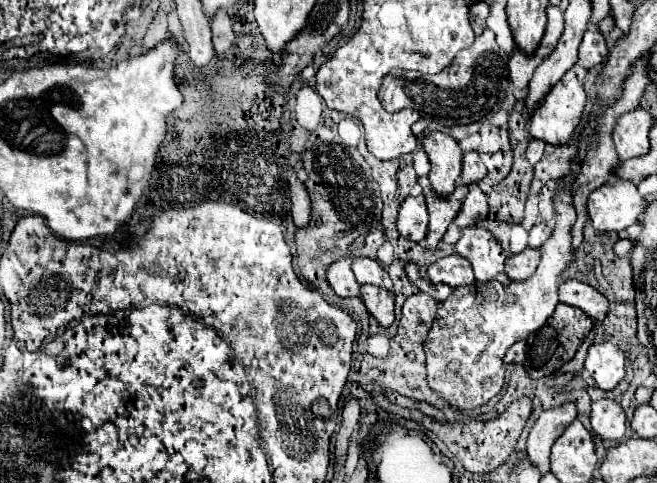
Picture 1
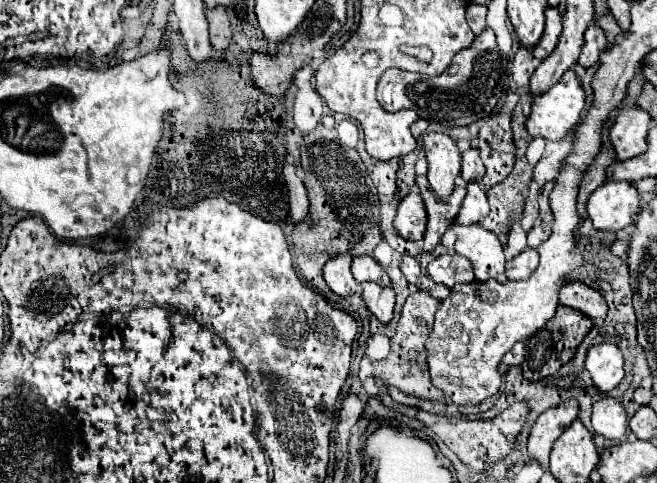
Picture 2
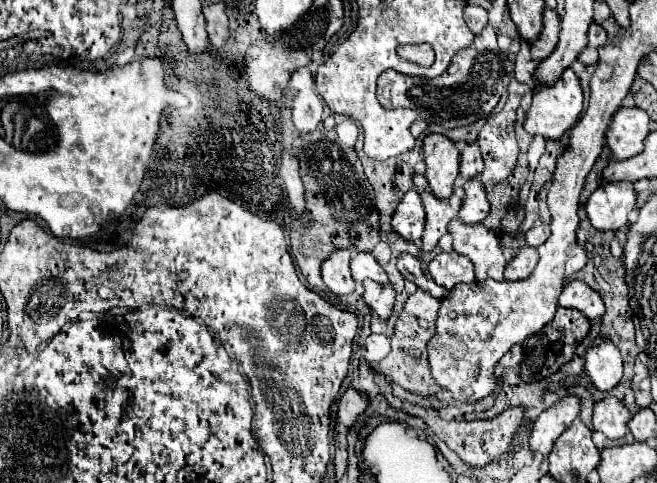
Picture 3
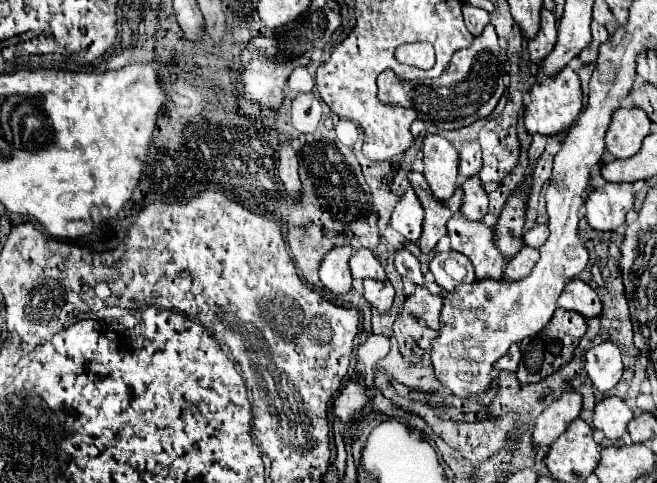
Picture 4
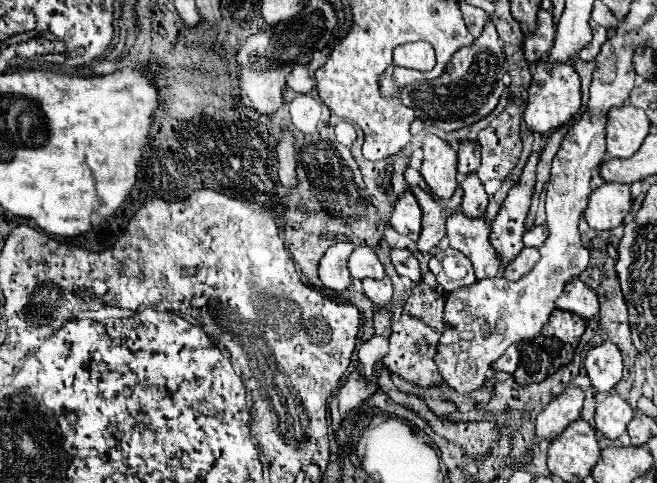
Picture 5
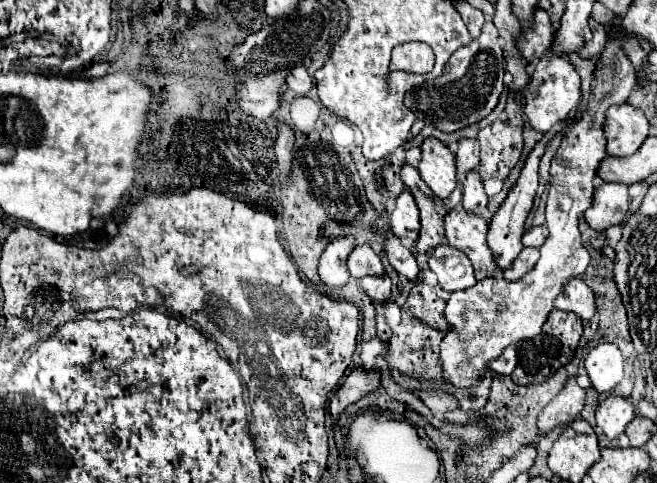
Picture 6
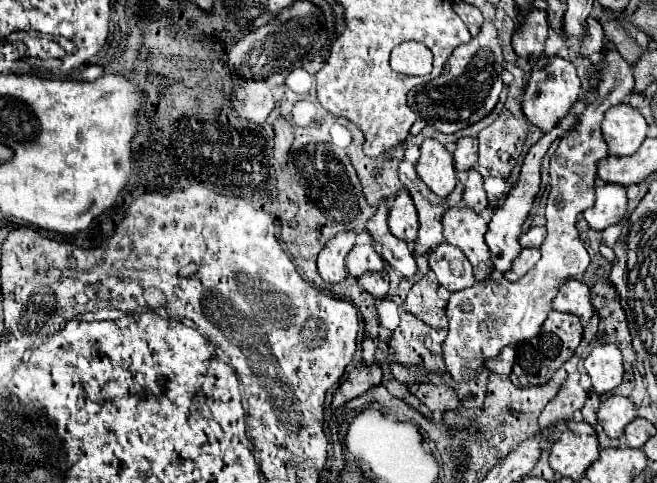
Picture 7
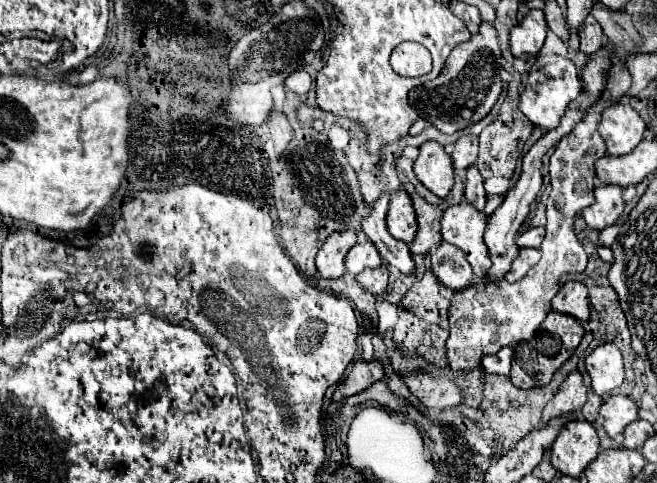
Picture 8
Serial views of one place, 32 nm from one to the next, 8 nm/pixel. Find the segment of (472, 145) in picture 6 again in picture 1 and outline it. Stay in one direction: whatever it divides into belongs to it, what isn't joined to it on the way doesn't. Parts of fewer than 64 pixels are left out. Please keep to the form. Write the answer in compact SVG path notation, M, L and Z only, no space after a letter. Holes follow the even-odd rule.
M466 152L462 160L462 180L464 184L480 182L486 176L486 166L482 164L478 152Z

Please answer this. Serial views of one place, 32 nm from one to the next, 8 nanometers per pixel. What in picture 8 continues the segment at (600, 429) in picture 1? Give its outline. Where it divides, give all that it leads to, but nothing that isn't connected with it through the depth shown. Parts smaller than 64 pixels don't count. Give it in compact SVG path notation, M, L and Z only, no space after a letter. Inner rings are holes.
M608 396L600 408L604 416L604 428L608 436L616 438L624 432L624 428L638 418L638 406L630 396Z

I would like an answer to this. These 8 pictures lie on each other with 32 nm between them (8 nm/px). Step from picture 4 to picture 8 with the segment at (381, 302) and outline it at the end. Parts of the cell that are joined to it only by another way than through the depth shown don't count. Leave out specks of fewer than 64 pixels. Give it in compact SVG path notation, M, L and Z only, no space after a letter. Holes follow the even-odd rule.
M382 264L380 268L374 270L364 270L360 272L360 276L356 276L356 280L372 294L386 294L388 288L388 268L386 264Z

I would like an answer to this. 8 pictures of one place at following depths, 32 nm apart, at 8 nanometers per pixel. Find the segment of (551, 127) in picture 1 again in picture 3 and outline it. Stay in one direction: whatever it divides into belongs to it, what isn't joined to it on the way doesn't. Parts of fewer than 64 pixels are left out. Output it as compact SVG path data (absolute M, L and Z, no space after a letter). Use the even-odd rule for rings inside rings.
M566 68L562 72L562 76L554 82L554 86L550 84L542 84L542 86L536 86L534 92L532 92L532 106L528 108L528 114L526 114L526 120L524 120L524 128L534 136L534 134L540 134L544 138L550 138L550 140L558 140L564 132L568 132L580 118L582 114L582 88L580 88L580 80L578 76L574 74L572 68Z

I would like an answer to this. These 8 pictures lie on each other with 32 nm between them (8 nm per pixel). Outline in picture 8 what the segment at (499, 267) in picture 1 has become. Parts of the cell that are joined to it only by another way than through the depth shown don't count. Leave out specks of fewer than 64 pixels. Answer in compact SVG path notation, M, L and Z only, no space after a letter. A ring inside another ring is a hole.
M468 200L450 206L440 220L442 238L458 246L466 254L466 260L470 262L474 276L478 280L482 280L490 268L488 248L482 240L486 230L486 220L488 220L486 214L480 212L478 208L472 208Z

